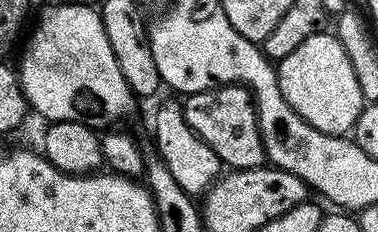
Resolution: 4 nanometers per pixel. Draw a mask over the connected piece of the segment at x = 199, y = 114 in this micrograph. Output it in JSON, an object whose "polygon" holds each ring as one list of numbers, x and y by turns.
{"polygon":[[238,84,234,86,216,86,213,90,202,90,196,94,188,94,182,99,181,105,185,112,185,120,189,120,189,128,217,152,223,161,224,167,231,170,248,170,254,166,264,165,263,141,259,135,259,121,255,115,255,99,251,97,250,90]]}

